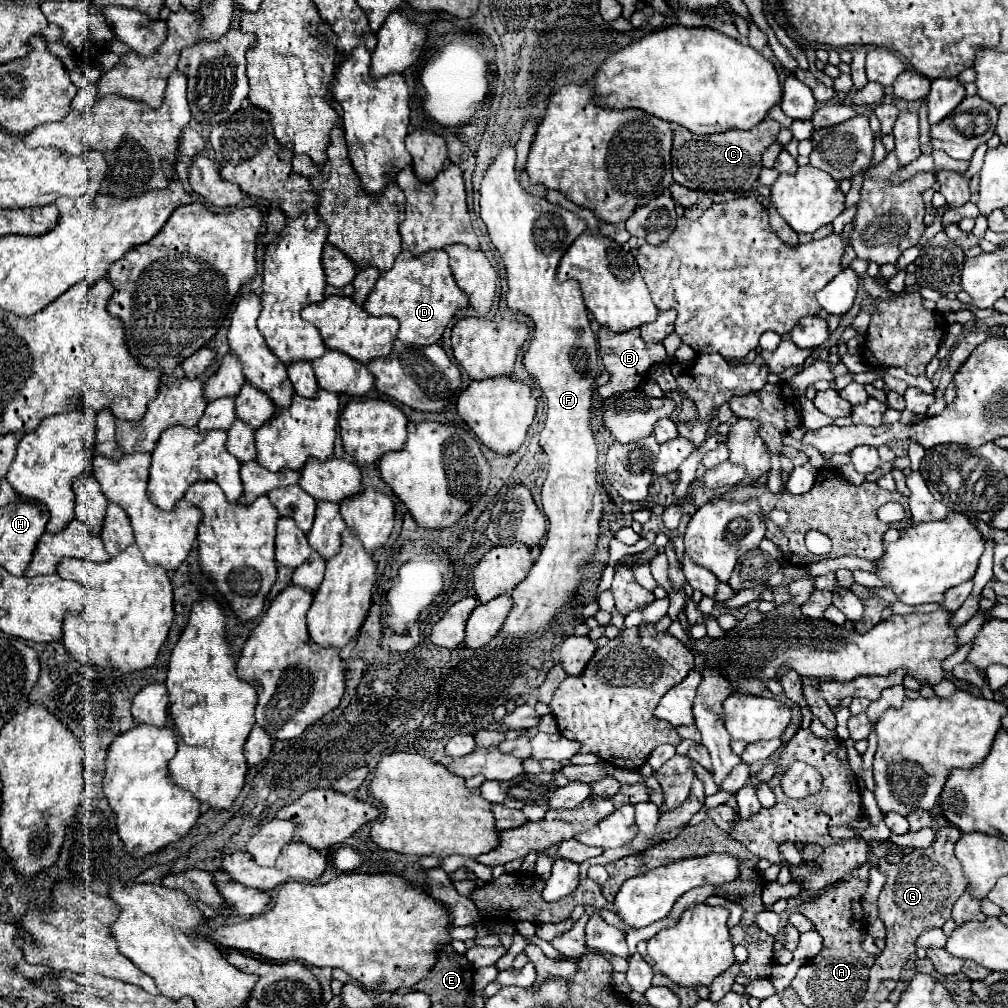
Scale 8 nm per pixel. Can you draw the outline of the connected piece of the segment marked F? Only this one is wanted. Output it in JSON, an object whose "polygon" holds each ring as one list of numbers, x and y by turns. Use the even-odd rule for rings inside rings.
{"polygon":[[504,142,498,156,488,164,480,184,480,218,506,266,508,306,524,312,534,322,534,334,522,362,548,402,540,446,550,456,550,470,542,486,542,508,550,526,540,558,526,580,512,590,514,606,500,632,512,638,538,638,548,630,552,616,578,590,582,578,578,570,582,564,592,562,596,548,602,496,596,486,596,444,588,424,600,362,598,340,590,328,578,282,558,282,556,278,562,254,586,230,586,220,576,212,526,192,516,180,514,164,516,144]]}

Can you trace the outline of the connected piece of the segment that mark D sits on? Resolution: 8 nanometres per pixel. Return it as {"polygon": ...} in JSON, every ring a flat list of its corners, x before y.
{"polygon":[[402,248,394,266,380,274,374,290,364,302,364,310,372,316,396,316,400,320,398,340,404,344,428,346,442,338,450,318,466,304,468,296,458,288,444,250,428,250,420,256,412,256,408,248]]}

